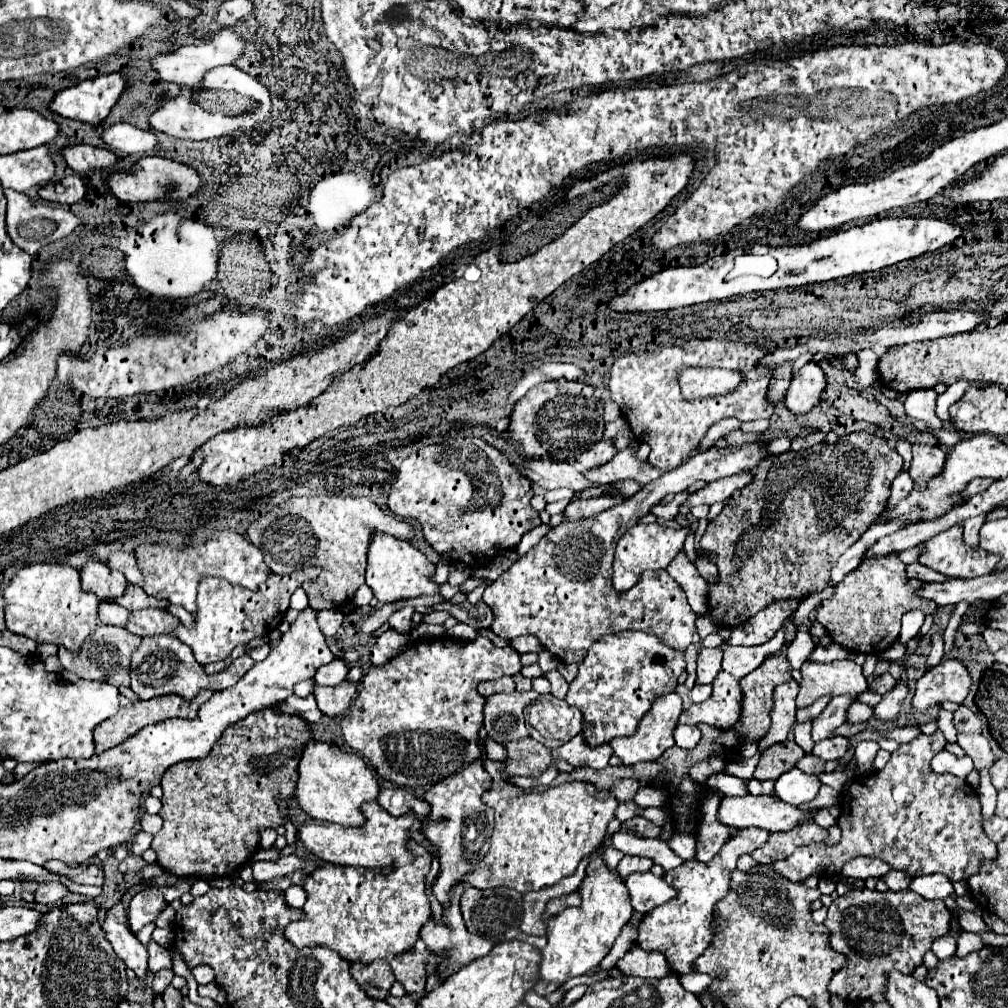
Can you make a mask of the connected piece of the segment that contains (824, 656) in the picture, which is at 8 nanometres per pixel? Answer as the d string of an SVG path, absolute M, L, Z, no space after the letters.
M832 643L828 647L816 647L810 655L810 661L816 661L816 663L830 663L830 661L836 661L836 659L846 659L848 651L838 645L838 643Z

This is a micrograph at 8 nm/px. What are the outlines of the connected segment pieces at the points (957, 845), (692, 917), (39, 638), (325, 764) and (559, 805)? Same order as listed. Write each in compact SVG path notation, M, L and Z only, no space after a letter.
M940 731L934 735L918 735L912 743L906 743L898 751L894 751L882 771L872 775L860 775L856 781L848 785L846 791L842 791L842 815L838 819L842 829L842 841L834 847L826 847L824 843L820 845L810 843L798 847L790 857L774 861L772 865L774 871L778 871L782 877L794 883L802 883L808 877L830 877L834 873L840 875L846 861L866 855L866 857L878 857L886 861L892 869L904 871L910 877L942 873L954 883L978 873L984 861L998 857L998 849L996 843L992 843L982 831L982 815L980 815L980 801L976 789L968 787L966 781L954 775L938 775L930 771L932 757L938 751L942 751L944 745L946 739Z
M746 829L738 833L736 837L728 839L720 853L708 861L686 861L676 869L670 869L664 873L664 881L670 883L670 887L676 887L678 895L670 899L670 903L664 903L662 907L656 907L654 911L648 911L644 919L638 925L638 939L636 943L644 951L658 951L664 953L672 971L676 973L692 973L696 971L694 961L706 951L706 947L714 939L714 907L720 899L726 897L726 891L730 891L730 875L736 869L736 861L744 853L754 853L766 839L768 831L762 829Z
M38 563L24 567L4 589L4 599L6 599L6 627L12 633L26 635L34 639L36 643L54 643L54 645L64 645L68 651L78 651L84 643L86 637L94 633L98 627L98 607L100 601L94 593L84 593L80 585L80 573L68 565L48 565L48 563Z
M310 741L302 753L298 765L298 785L296 785L296 801L300 807L312 817L328 823L338 823L346 827L362 827L366 817L360 807L364 803L376 801L380 791L380 783L372 769L364 763L362 757L354 753L344 753L336 745Z
M482 742L484 769L492 777L490 791L482 795L484 803L494 809L496 825L492 833L492 845L480 863L480 869L468 873L464 881L478 889L508 887L520 893L540 891L552 887L560 879L574 875L582 857L600 849L608 823L616 819L618 801L610 791L598 791L590 783L570 781L558 787L548 787L542 793L526 791L508 783L508 775L502 775L502 763L486 757Z

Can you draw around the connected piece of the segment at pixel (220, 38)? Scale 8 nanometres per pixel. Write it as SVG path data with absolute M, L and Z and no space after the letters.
M226 27L222 29L214 39L210 39L208 43L200 43L200 45L188 45L188 47L180 47L168 55L158 55L152 63L154 69L160 73L160 77L164 81L172 81L178 85L188 85L188 87L196 87L204 81L204 75L216 67L222 65L234 65L246 51L248 41L242 41L240 35L236 35L234 29Z

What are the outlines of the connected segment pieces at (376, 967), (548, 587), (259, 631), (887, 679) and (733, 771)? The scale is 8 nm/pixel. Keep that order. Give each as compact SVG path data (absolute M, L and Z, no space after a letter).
M374 961L368 965L352 963L350 975L372 999L386 999L390 987L394 985L394 973L390 971L390 965L386 961Z
M764 443L726 447L726 449L710 447L710 449L694 455L692 459L688 459L686 463L676 467L674 471L668 471L660 479L644 485L638 493L634 493L632 497L624 499L622 503L602 511L600 515L580 519L580 521L574 521L574 523L564 521L558 527L550 529L540 539L538 545L534 545L506 573L502 573L494 583L490 583L486 587L482 601L486 605L490 605L492 611L494 611L494 623L490 625L490 631L494 631L502 639L514 639L514 637L520 637L520 635L536 635L540 639L540 643L564 663L580 663L584 659L588 647L594 641L598 641L600 637L608 635L608 633L618 633L618 631L624 631L624 629L636 629L636 631L652 633L656 637L662 637L664 643L668 643L670 647L674 647L678 651L686 651L688 645L692 643L694 633L696 633L694 621L696 621L698 615L690 609L690 605L686 601L686 593L682 591L682 587L666 573L666 570L648 570L642 573L643 578L632 589L628 589L626 593L614 591L612 581L610 581L614 545L618 543L618 537L622 537L632 525L636 525L640 517L648 515L650 509L654 505L658 505L666 495L682 493L696 481L710 483L710 481L716 481L716 479L722 479L722 477L736 475L740 471L750 471L764 457L766 457L766 445Z
M272 573L268 581L258 587L258 591L250 591L242 585L232 585L220 577L204 577L198 587L196 627L186 629L184 625L180 625L176 629L176 637L188 647L192 647L198 663L206 665L222 661L232 653L236 645L246 645L250 639L268 635L280 625L288 611L290 595L294 593L296 585L296 579L276 573Z
M884 673L882 677L878 677L878 679L870 685L870 689L876 691L876 693L880 693L880 695L884 695L884 693L894 685L894 683L898 683L898 681L896 681L890 673Z
M760 751L752 757L752 759L746 759L744 763L738 763L738 761L730 761L728 765L726 765L726 773L730 773L730 775L736 775L736 777L742 777L742 779L752 779L752 773L754 773L754 769L756 769L756 763L758 763L758 759L760 759Z

